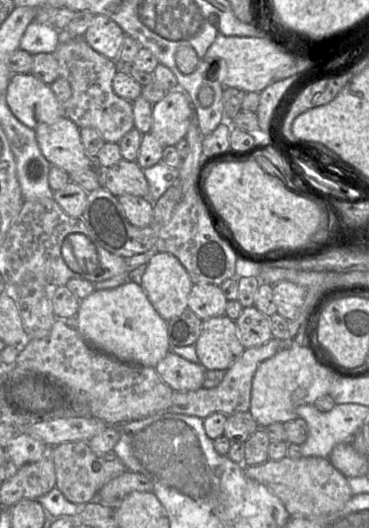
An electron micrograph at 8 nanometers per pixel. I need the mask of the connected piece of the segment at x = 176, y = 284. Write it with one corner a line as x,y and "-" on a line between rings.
158,252
150,258
141,283
152,306
166,322
188,308
192,286
183,265
167,252

